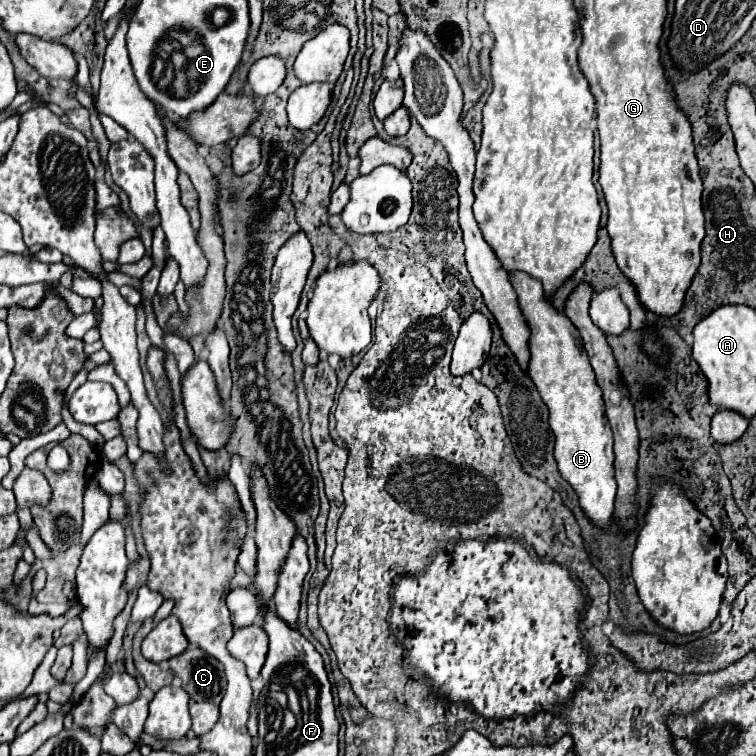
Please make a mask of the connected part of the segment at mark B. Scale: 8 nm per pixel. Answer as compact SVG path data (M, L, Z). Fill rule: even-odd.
M508 272L508 278L518 294L518 306L526 324L532 330L528 340L528 374L550 408L550 428L556 436L554 458L558 462L558 470L578 492L580 506L586 516L604 528L610 524L616 498L612 430L604 414L602 392L594 380L594 370L584 352L582 338L568 316L552 306L540 280L524 272Z

